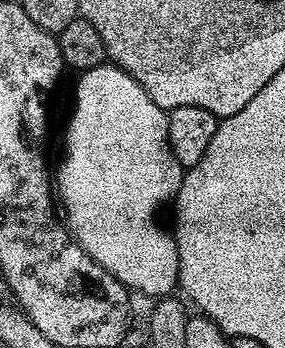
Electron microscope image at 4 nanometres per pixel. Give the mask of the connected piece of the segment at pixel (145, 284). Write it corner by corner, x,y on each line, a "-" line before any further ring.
110,62
84,71
76,79
79,80
75,83
75,104
63,135
63,156
59,168
53,171
53,187
65,216
65,226
81,249
97,265
113,273
124,287
143,295
170,296
179,283
179,250
174,238
159,228
155,218
179,192
185,169
173,157
169,145
168,112
162,111
133,77

